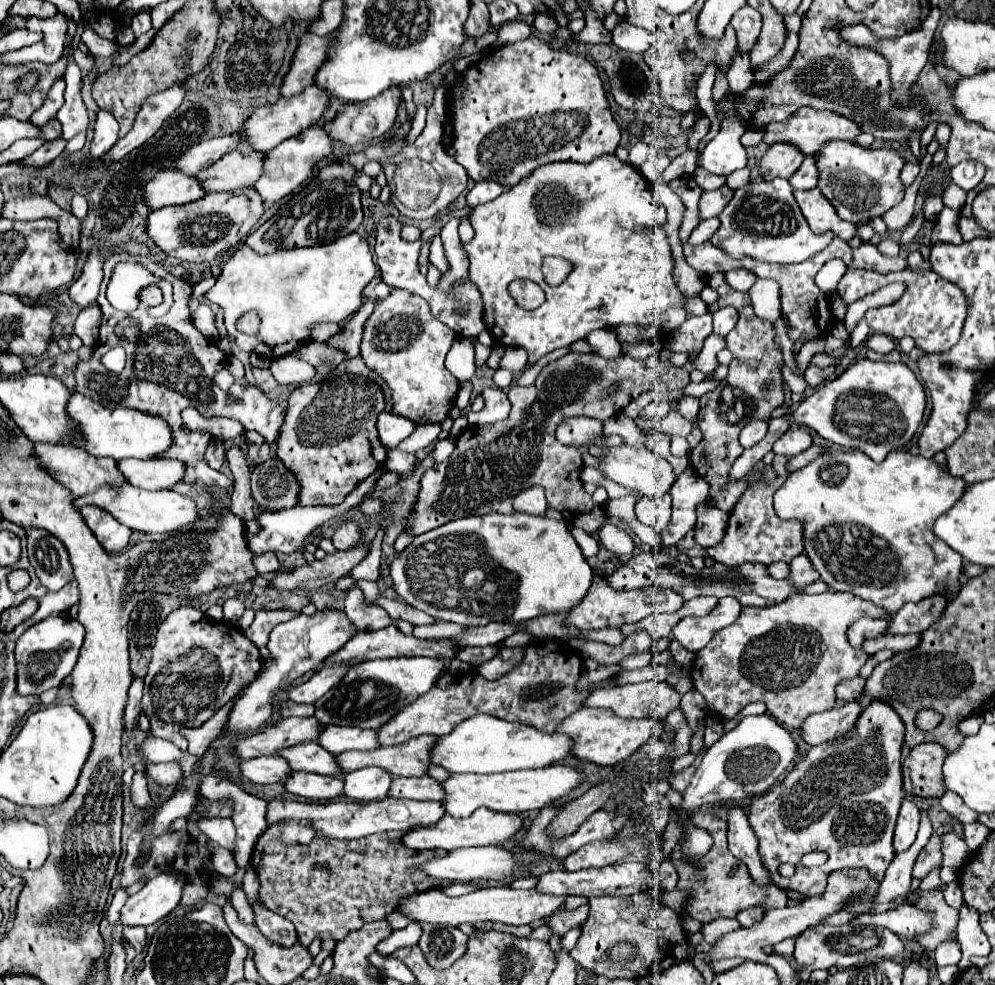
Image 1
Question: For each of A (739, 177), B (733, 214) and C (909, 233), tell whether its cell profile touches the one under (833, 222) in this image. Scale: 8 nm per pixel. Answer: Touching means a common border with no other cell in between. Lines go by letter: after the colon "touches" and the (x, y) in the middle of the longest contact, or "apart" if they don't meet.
A: apart
B: touches (806, 218)
C: apart

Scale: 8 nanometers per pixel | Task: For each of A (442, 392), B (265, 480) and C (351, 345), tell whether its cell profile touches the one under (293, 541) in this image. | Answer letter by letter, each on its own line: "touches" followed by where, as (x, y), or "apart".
A: apart
B: touches (280, 510)
C: apart

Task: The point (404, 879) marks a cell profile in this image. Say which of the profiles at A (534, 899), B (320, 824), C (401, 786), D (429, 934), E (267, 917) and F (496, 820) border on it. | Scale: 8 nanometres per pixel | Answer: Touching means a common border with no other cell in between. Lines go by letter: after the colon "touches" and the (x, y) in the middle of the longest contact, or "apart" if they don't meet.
A: touches (418, 892)
B: touches (330, 838)
C: apart
D: apart
E: touches (283, 916)
F: touches (421, 849)

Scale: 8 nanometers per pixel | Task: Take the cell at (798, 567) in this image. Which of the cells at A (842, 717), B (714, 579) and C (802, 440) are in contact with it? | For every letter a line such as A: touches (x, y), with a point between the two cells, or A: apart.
A: apart
B: touches (801, 585)
C: apart

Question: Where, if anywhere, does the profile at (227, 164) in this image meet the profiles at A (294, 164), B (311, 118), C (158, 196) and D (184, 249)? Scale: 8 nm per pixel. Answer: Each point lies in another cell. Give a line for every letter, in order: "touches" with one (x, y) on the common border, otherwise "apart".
A: touches (262, 172)
B: touches (250, 150)
C: touches (201, 184)
D: touches (230, 191)

